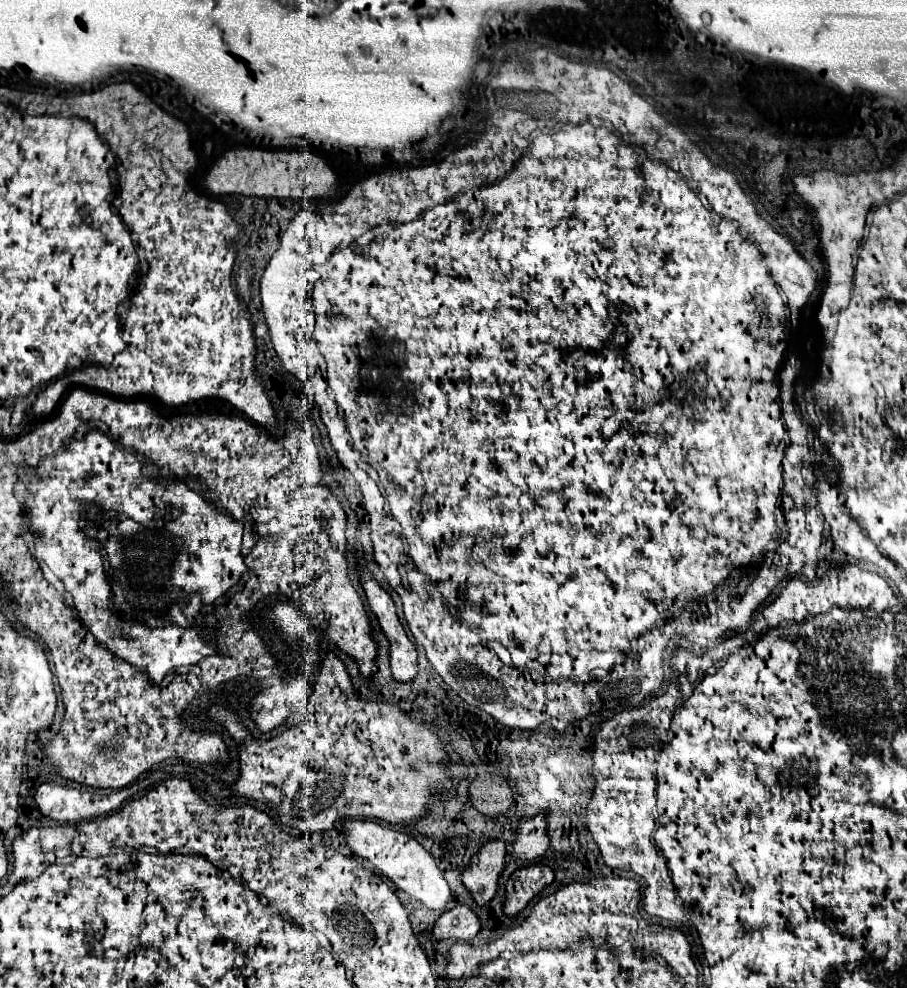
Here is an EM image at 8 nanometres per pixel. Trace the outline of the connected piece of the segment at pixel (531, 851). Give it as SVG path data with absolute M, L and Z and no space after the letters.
M537 815L533 819L521 821L515 829L515 841L513 841L513 851L509 853L509 857L517 863L529 863L537 857L541 857L547 847L549 847L549 837L545 831L547 825L547 817L545 815Z

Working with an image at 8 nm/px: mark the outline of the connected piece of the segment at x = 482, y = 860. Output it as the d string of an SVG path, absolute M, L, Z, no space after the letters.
M495 839L485 843L463 869L461 881L465 889L471 893L477 907L483 907L493 899L497 891L497 879L505 869L505 855L505 841Z

